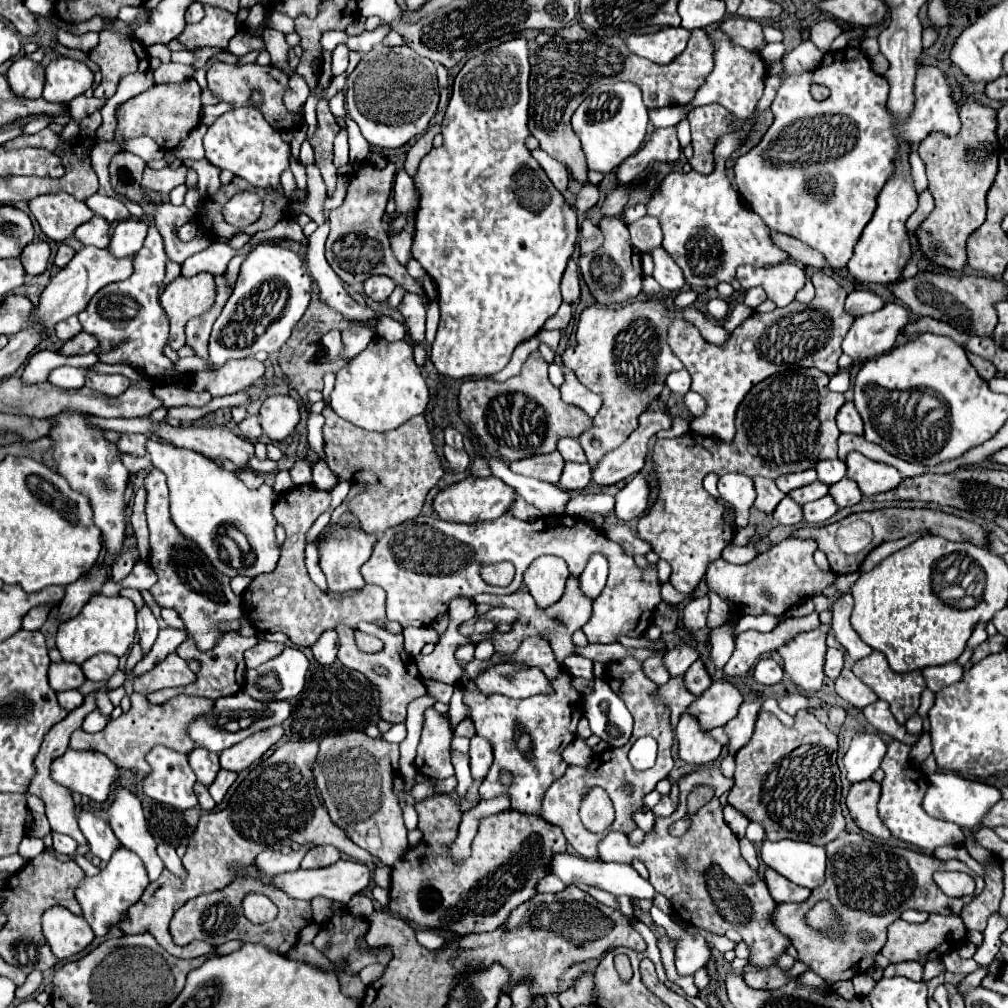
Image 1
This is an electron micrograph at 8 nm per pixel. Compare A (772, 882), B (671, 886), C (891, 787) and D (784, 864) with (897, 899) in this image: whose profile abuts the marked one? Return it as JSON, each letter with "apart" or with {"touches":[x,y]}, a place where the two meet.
{"A":{"touches":[796,902]},"B":{"touches":[784,937]},"C":{"touches":[925,851]},"D":{"touches":[825,869]}}

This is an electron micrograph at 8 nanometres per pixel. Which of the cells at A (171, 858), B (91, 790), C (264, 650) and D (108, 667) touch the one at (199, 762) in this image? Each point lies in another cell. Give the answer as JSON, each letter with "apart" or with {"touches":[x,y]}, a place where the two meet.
{"A":"apart","B":"apart","C":"apart","D":"apart"}

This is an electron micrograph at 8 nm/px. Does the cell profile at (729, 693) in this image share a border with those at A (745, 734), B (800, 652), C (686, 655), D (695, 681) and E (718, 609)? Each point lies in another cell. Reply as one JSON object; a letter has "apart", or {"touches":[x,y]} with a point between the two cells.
{"A":{"touches":[736,713]},"B":"apart","C":"apart","D":{"touches":[705,690]},"E":"apart"}

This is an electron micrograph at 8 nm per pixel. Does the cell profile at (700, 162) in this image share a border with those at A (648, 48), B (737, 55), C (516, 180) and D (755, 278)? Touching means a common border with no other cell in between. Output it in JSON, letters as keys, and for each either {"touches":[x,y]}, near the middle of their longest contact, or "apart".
{"A":"apart","B":{"touches":[724,108]},"C":"apart","D":"apart"}

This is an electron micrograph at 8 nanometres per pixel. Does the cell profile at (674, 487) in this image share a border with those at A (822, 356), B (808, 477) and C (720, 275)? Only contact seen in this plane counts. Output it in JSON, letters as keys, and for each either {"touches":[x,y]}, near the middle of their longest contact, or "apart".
{"A":{"touches":[759,382]},"B":{"touches":[795,472]},"C":"apart"}

